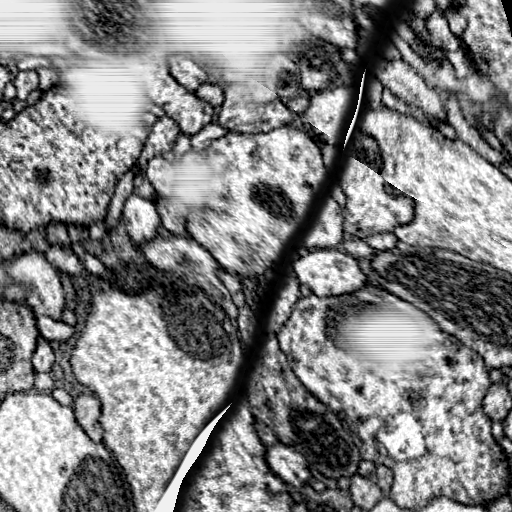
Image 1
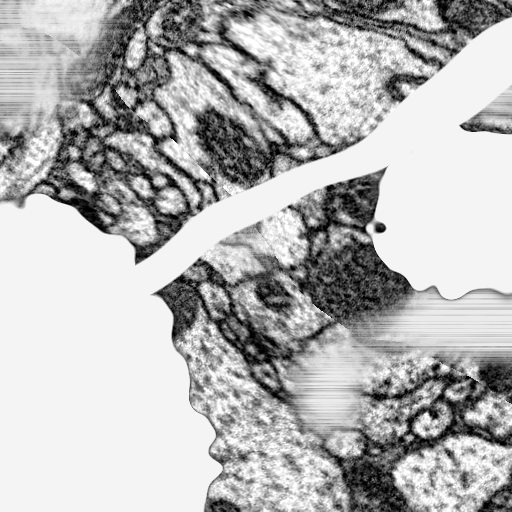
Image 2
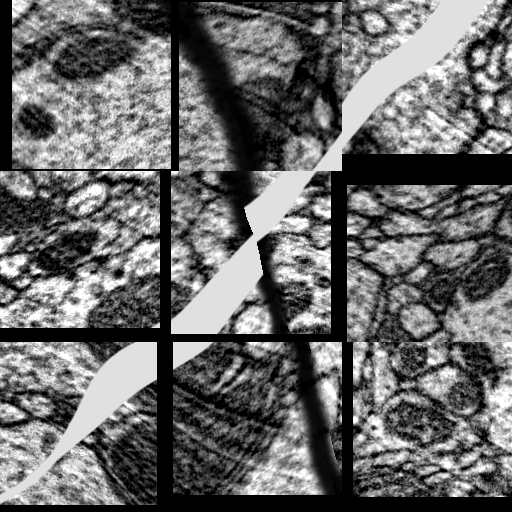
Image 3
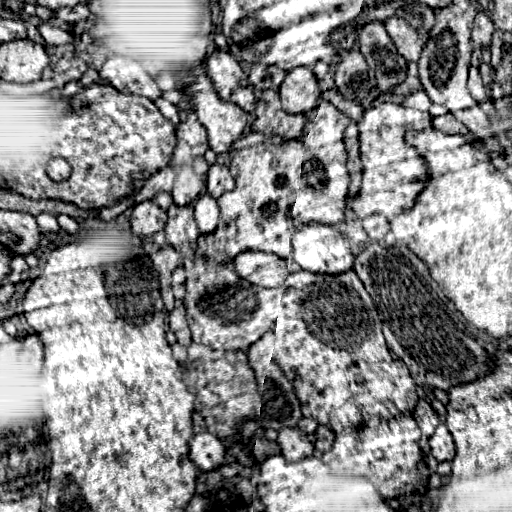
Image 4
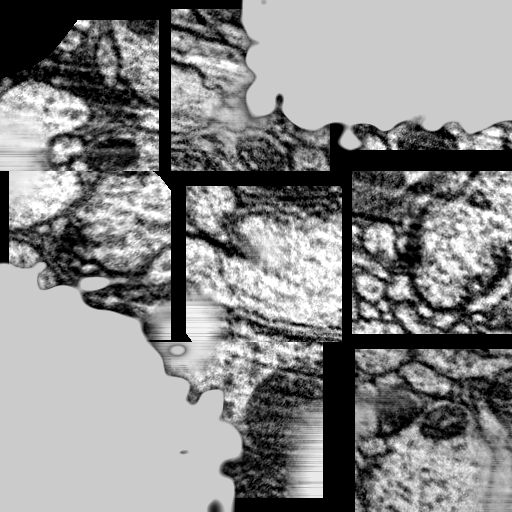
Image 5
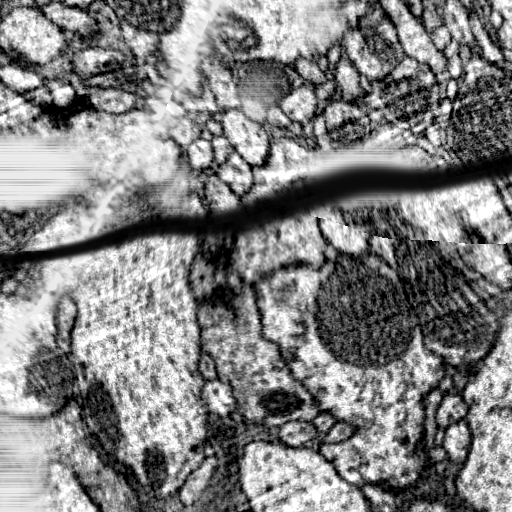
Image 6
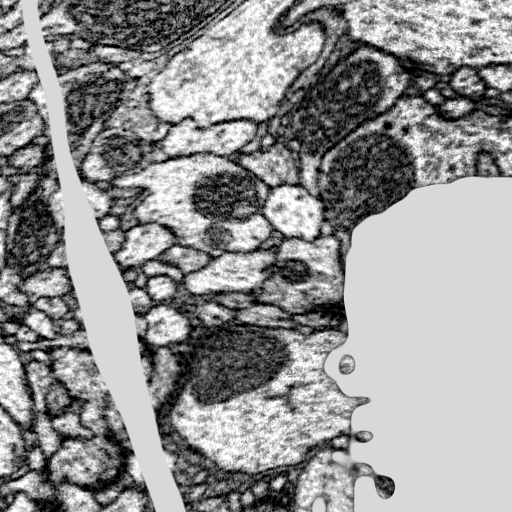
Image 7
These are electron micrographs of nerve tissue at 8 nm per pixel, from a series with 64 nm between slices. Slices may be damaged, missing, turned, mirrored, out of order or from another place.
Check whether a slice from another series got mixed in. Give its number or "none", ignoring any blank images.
none

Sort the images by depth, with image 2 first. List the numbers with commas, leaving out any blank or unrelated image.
2, 7, 6, 5, 3, 4, 1

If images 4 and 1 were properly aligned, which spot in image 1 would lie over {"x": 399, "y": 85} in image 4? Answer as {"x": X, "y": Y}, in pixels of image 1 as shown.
{"x": 332, "y": 69}

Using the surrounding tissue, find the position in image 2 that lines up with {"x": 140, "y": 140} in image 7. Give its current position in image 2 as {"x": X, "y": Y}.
{"x": 200, "y": 23}

